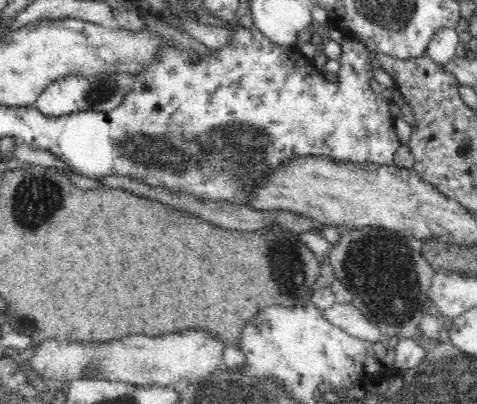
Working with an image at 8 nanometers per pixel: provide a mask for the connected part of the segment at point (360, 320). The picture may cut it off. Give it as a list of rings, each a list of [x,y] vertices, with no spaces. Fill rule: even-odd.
[[[335,302],[332,308],[323,312],[323,317],[336,325],[338,328],[345,330],[350,336],[360,340],[369,340],[370,342],[381,341],[385,336],[370,319],[363,314],[362,307],[356,308],[352,302],[348,304],[338,304]]]

